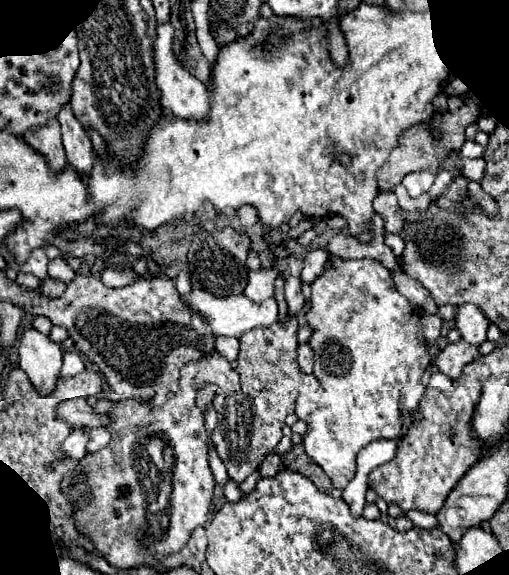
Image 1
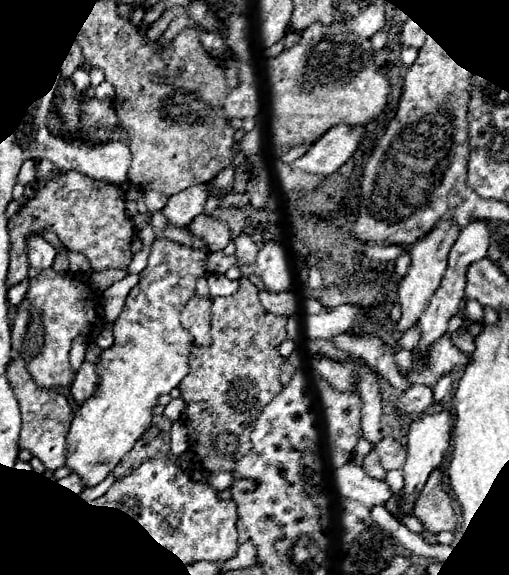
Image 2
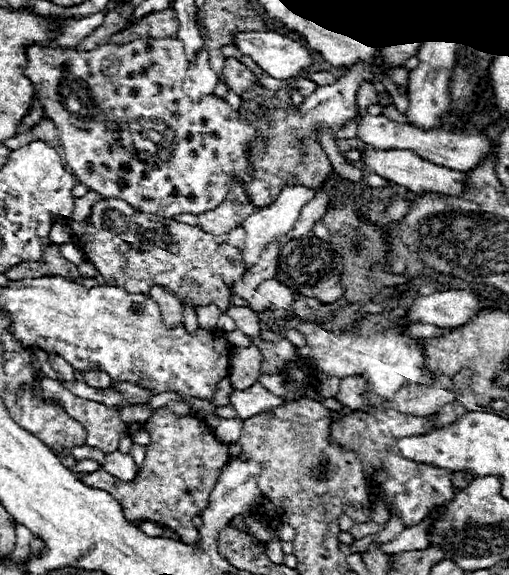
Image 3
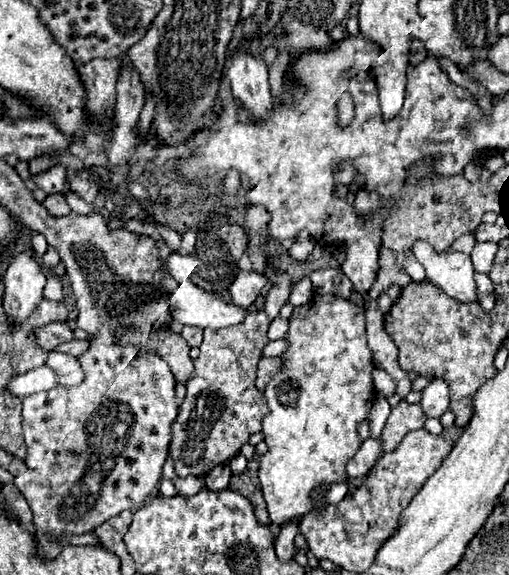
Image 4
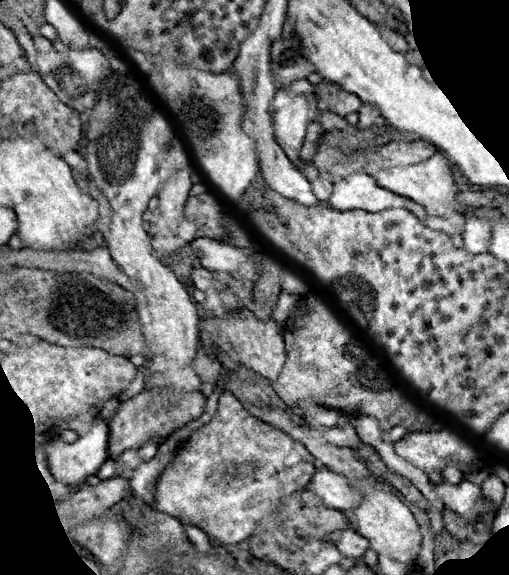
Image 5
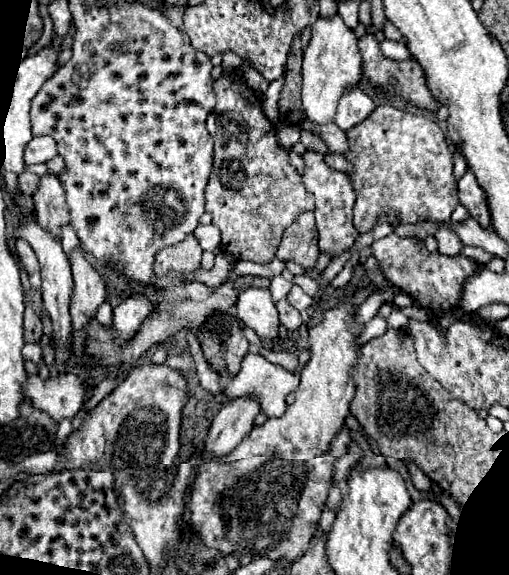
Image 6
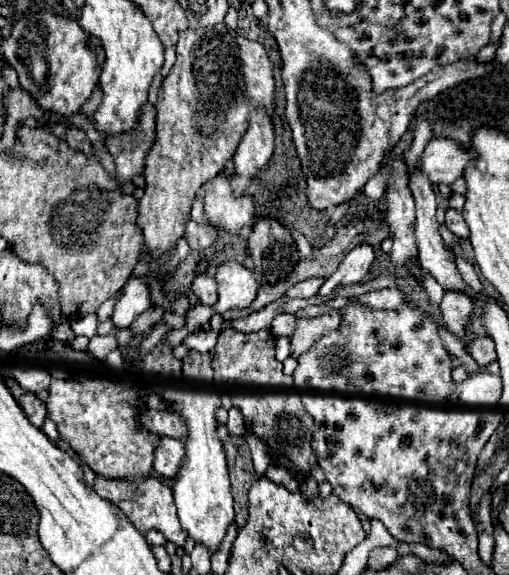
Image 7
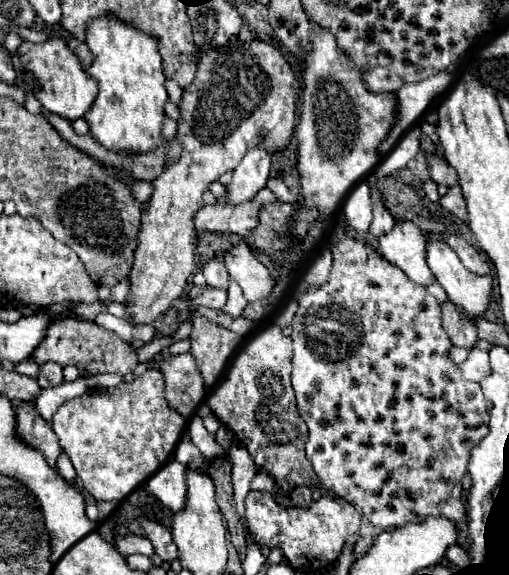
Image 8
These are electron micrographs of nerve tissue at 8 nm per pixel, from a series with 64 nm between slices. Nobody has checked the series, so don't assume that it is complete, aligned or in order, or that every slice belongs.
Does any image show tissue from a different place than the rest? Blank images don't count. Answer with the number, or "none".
none

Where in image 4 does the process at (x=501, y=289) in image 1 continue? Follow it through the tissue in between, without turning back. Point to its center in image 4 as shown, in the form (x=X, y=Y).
(x=436, y=336)

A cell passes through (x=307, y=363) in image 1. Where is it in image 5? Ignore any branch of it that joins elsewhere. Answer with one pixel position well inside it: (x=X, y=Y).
(x=259, y=346)

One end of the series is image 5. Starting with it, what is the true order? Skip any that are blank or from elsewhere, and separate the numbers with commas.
5, 8, 6, 7, 2, 3, 4, 1

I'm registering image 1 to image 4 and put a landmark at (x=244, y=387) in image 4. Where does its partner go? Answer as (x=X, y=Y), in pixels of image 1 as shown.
(x=294, y=375)

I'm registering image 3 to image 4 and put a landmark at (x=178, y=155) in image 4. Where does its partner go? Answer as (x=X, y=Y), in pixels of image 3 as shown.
(x=398, y=226)

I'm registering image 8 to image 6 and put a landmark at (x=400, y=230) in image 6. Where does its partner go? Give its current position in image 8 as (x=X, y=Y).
(x=110, y=380)

